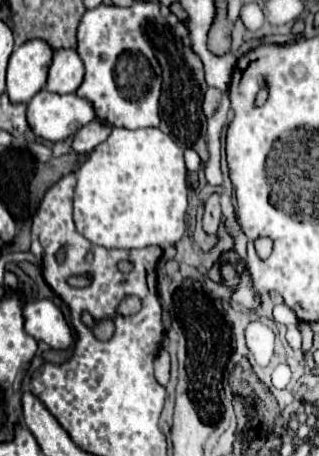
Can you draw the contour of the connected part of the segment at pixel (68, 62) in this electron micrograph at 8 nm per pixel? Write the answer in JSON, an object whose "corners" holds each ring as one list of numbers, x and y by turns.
{"corners":[[74,49,54,51,54,59,48,71,46,89,52,93,76,93,84,79,84,63]]}

